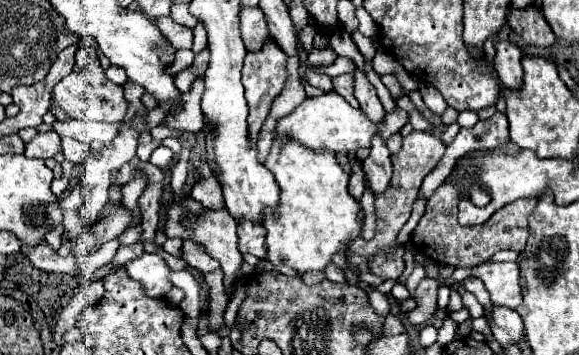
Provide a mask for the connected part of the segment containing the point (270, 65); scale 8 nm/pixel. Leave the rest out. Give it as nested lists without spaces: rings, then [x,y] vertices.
[[[266,39],[266,45],[262,45],[260,51],[248,51],[248,55],[244,59],[244,69],[242,69],[242,85],[246,89],[246,101],[250,107],[248,131],[250,131],[252,145],[256,145],[260,127],[262,127],[266,115],[270,113],[272,101],[284,89],[284,81],[286,81],[286,55],[282,53],[282,49],[278,49],[278,45],[274,45],[274,41]]]

